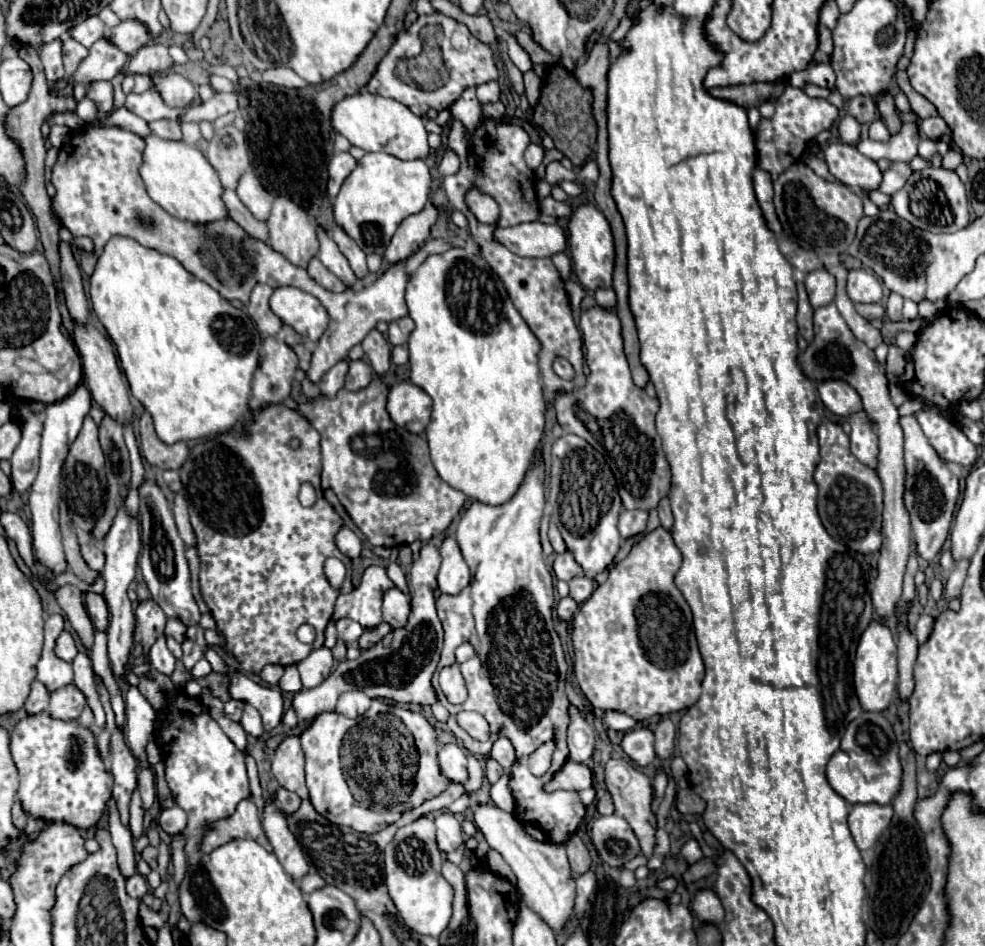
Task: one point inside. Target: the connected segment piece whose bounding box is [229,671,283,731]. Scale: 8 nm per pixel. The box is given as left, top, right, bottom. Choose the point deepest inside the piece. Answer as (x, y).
(268, 701)

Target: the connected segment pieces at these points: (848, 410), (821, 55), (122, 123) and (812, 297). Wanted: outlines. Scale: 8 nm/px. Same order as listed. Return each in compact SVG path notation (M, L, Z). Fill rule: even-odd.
M823 381L819 385L819 397L835 415L851 415L861 409L861 397L845 381Z
M819 27L819 47L815 51L815 61L827 63L833 53L833 41L831 41L831 31L827 27Z
M125 107L121 109L115 109L109 117L105 119L95 119L91 125L111 125L111 127L121 127L121 129L127 129L131 133L137 133L139 137L147 137L151 133L147 121L143 121L141 117L133 115L131 111L127 111Z
M827 269L811 271L805 277L805 289L807 289L809 301L815 309L829 305L835 297L835 277Z

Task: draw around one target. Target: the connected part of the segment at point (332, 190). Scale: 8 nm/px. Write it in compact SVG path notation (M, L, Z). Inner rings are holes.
M335 153L331 157L329 163L329 183L327 183L327 193L329 199L335 199L335 195L339 193L341 183L345 181L345 177L357 167L357 161L349 155L349 153Z

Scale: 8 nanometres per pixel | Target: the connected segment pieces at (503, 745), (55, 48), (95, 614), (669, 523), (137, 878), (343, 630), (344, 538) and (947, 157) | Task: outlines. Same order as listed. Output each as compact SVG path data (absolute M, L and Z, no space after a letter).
M499 733L497 741L493 743L493 747L491 747L491 751L487 753L487 757L495 759L503 769L509 769L509 767L515 763L515 749L513 749L511 741L509 741L503 733Z
M55 39L51 43L45 43L41 49L39 49L39 57L43 61L43 67L45 67L45 77L47 77L47 83L53 85L55 81L63 79L65 77L65 71L63 71L63 61L61 61L61 39Z
M87 593L87 609L89 609L89 617L93 621L95 627L107 627L109 621L109 611L105 605L105 599L97 593Z
M663 497L663 501L659 501L657 511L659 511L661 525L663 525L665 529L671 529L671 527L673 527L673 515L671 515L671 507L669 507L669 499L667 499L667 497Z
M135 873L133 877L129 877L129 879L127 879L127 893L129 893L131 897L141 899L147 891L149 891L149 885L147 885L147 881L145 881L145 877L143 877L143 875Z
M339 619L337 621L337 631L339 631L339 637L345 643L353 643L353 641L357 641L361 637L363 627L359 623L355 623L353 619Z
M349 527L339 529L339 533L335 537L335 543L341 549L341 553L345 553L351 559L359 557L359 553L361 553L361 539Z
M953 149L942 156L941 166L945 169L955 170L961 164L963 164L962 154Z

